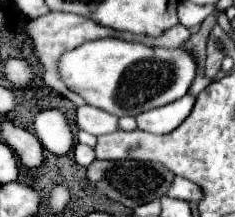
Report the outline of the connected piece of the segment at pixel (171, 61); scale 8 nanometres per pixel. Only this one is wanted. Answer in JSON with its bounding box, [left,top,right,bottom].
[57,38,197,116]

